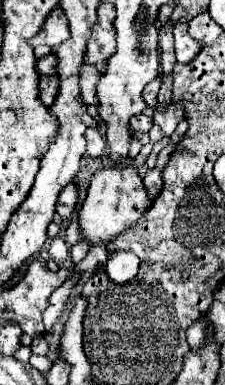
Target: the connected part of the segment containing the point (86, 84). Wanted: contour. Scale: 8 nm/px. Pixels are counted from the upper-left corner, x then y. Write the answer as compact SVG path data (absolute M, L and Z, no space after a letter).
M86 63L80 67L80 91L86 105L96 105L96 85L100 77L102 73L96 67L86 65Z

